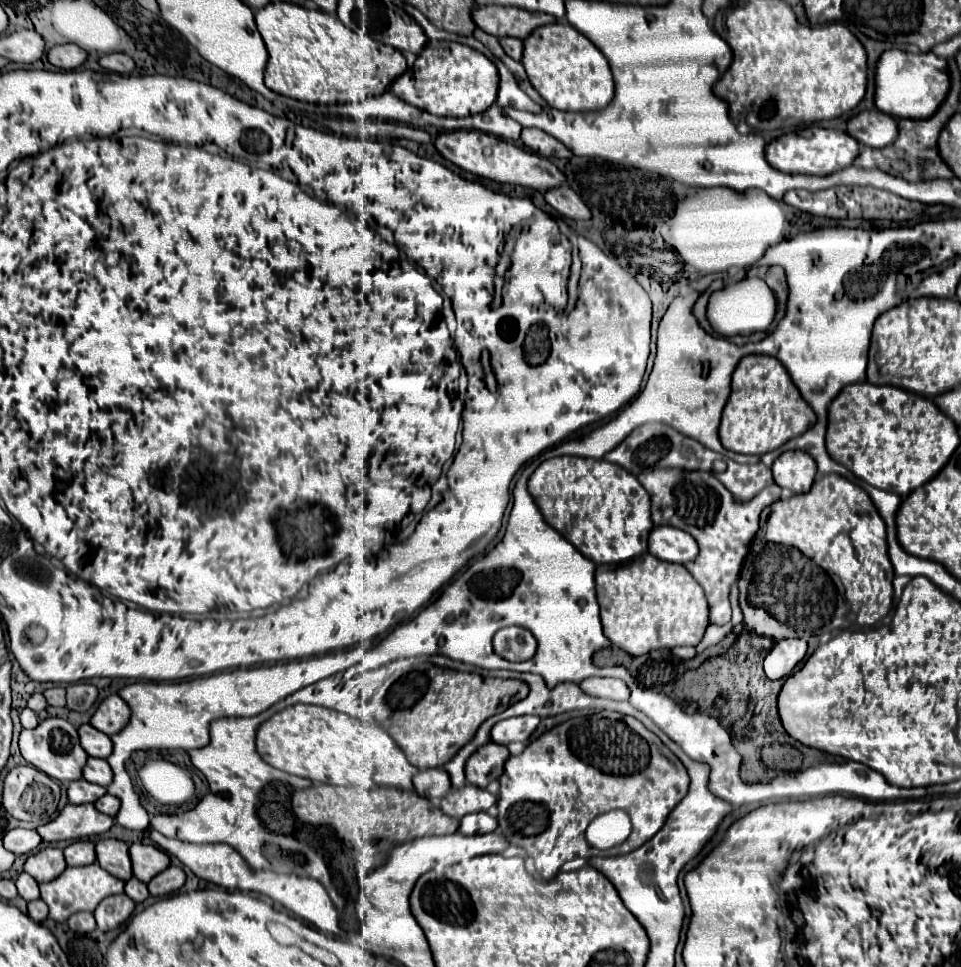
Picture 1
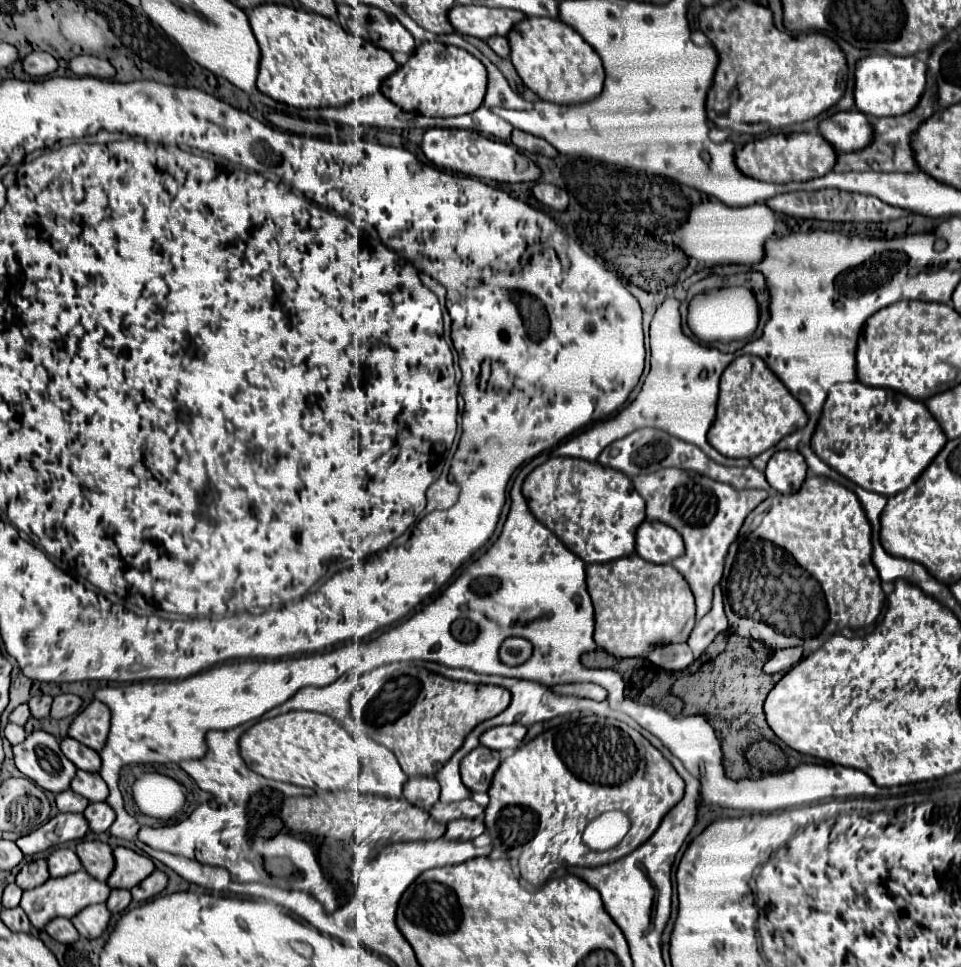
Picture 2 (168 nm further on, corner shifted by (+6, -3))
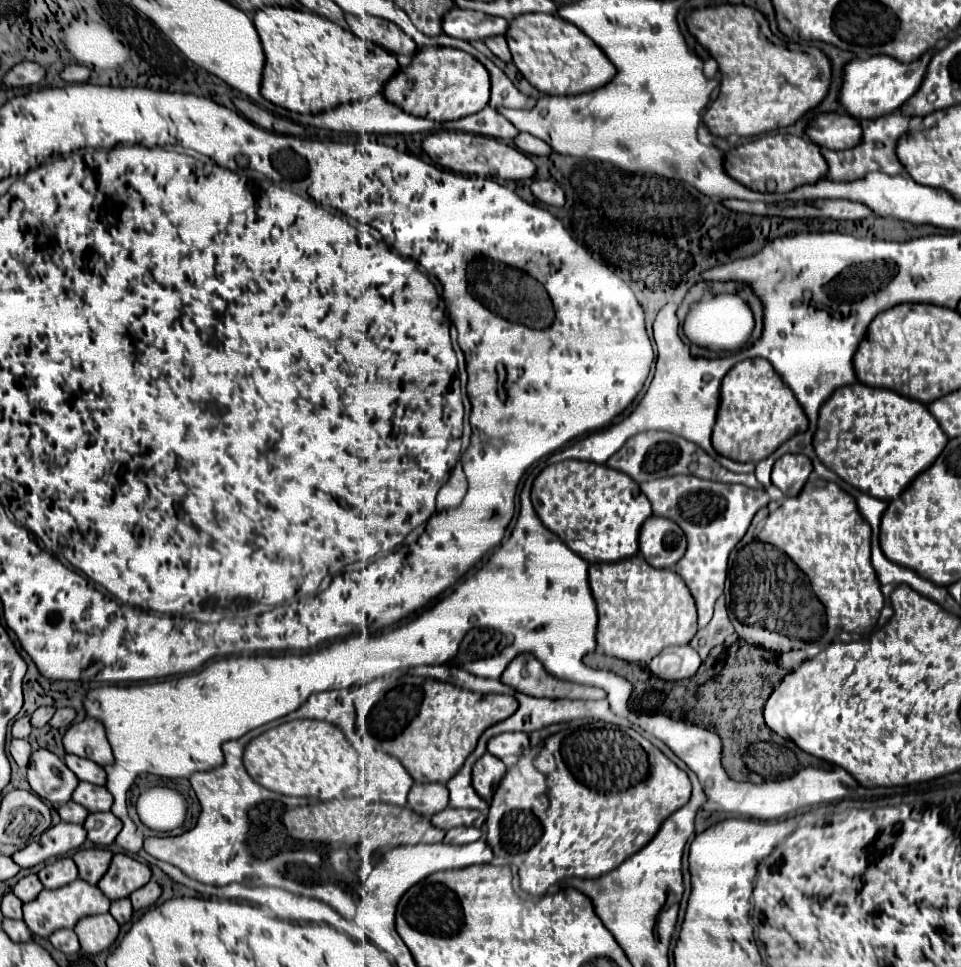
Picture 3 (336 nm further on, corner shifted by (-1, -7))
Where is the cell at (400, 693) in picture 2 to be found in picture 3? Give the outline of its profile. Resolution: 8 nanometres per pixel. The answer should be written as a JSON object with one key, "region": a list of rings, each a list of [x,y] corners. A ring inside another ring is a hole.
{"region":[[[404,674],[400,678],[378,678],[362,686],[362,696],[356,698],[358,710],[358,734],[366,740],[366,734],[372,738],[374,746],[396,756],[408,774],[416,782],[440,782],[446,784],[464,764],[468,754],[474,750],[480,734],[512,716],[518,708],[516,698],[502,694],[476,694],[454,686],[450,682],[440,682],[434,678],[422,678]]]}

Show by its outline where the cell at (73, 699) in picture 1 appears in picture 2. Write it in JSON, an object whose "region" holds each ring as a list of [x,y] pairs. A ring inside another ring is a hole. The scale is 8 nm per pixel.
{"region":[[[61,694],[53,698],[53,706],[51,706],[51,718],[67,718],[73,716],[81,706],[81,698],[75,694]]]}

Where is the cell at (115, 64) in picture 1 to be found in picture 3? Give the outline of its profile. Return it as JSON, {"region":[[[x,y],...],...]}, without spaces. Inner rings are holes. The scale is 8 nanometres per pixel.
{"region":[[[68,64],[64,70],[62,70],[62,78],[66,82],[88,82],[92,70],[88,66],[82,66],[82,64]]]}

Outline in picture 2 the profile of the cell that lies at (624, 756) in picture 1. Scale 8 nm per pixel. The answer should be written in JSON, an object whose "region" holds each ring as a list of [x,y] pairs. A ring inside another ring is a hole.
{"region":[[[591,714],[539,734],[537,738],[515,750],[513,756],[501,762],[489,788],[491,802],[485,808],[485,826],[489,836],[493,838],[493,848],[497,848],[499,840],[509,852],[517,852],[521,878],[531,886],[543,886],[549,876],[561,866],[595,868],[631,854],[637,846],[649,840],[663,816],[683,798],[683,788],[685,782],[677,774],[677,770],[669,764],[669,760],[663,758],[661,752],[657,752],[647,740],[643,740],[639,732],[615,718]],[[609,810],[627,812],[631,830],[609,852],[593,852],[581,840],[583,830],[595,816]]]}

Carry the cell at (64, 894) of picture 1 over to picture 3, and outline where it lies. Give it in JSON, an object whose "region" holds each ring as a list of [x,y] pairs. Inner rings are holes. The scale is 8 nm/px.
{"region":[[[74,880],[68,886],[54,888],[54,890],[42,890],[36,900],[24,904],[24,922],[32,930],[32,934],[48,938],[54,930],[60,928],[74,928],[74,924],[84,916],[104,914],[110,908],[110,900],[98,890],[98,886],[92,886],[84,880]]]}

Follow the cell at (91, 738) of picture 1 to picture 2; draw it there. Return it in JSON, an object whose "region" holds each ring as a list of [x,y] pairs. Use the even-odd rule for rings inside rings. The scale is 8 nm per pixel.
{"region":[[[65,738],[61,742],[61,752],[79,768],[85,772],[99,772],[101,770],[101,758],[95,750],[79,744],[73,738]]]}

